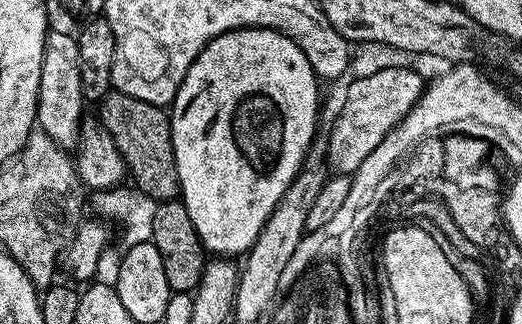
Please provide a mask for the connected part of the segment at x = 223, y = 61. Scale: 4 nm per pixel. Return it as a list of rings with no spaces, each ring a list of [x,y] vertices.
[[[232,29],[230,33],[219,35],[209,43],[209,46],[197,56],[197,61],[191,63],[179,91],[171,106],[169,126],[173,136],[173,154],[177,168],[177,184],[179,200],[187,207],[187,215],[191,215],[191,223],[195,223],[195,231],[201,244],[213,255],[244,255],[255,243],[259,231],[275,211],[279,199],[283,199],[283,191],[291,187],[311,150],[314,148],[313,136],[317,133],[317,85],[319,78],[314,73],[311,63],[307,63],[307,55],[295,47],[291,39],[287,39],[275,29]]]

